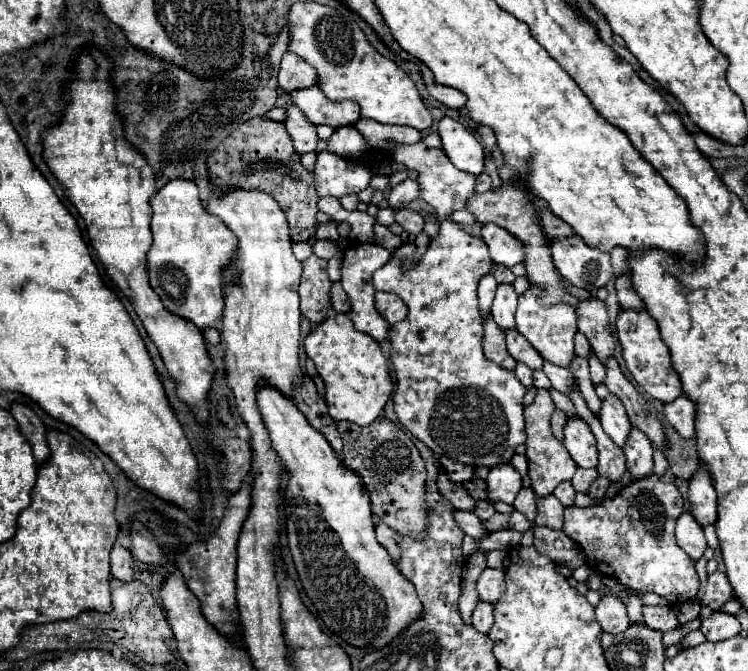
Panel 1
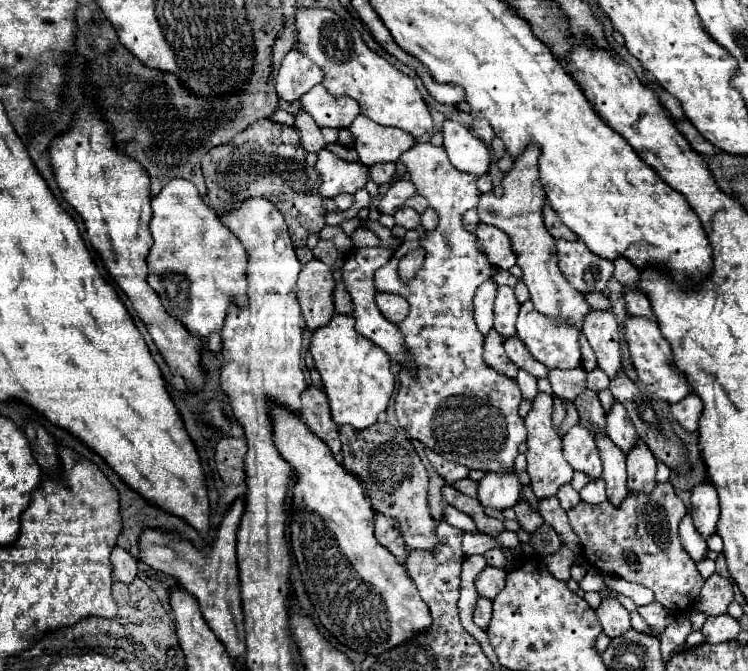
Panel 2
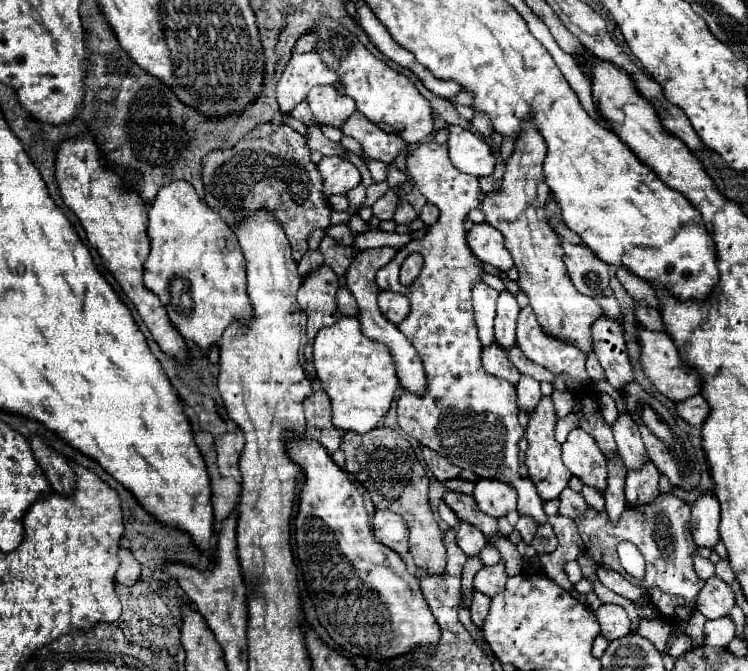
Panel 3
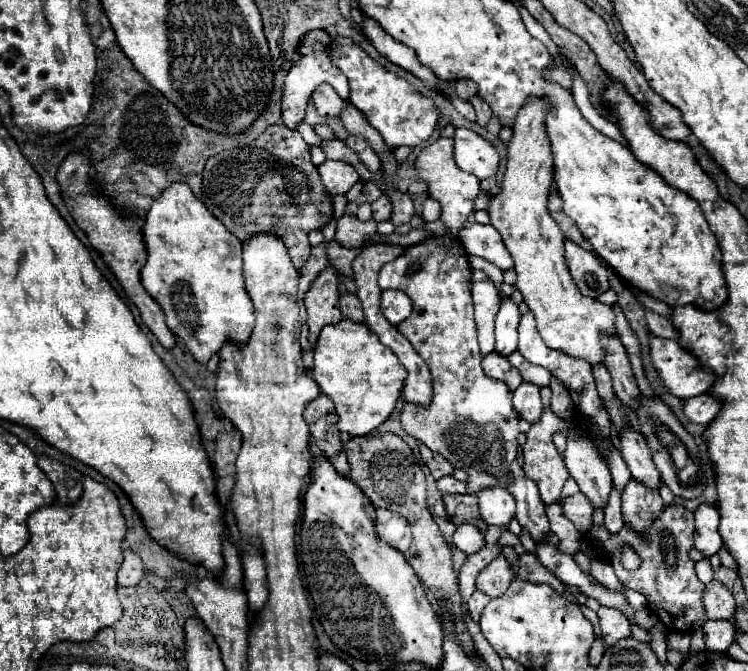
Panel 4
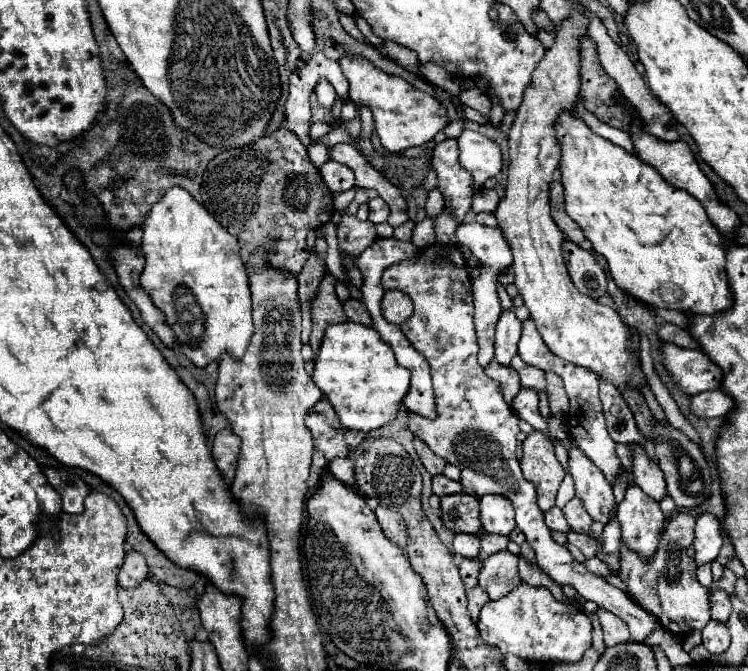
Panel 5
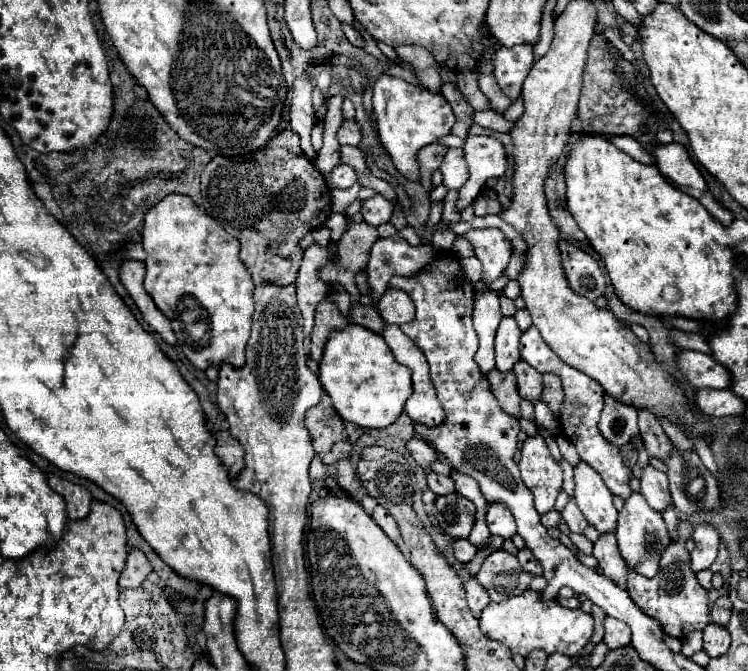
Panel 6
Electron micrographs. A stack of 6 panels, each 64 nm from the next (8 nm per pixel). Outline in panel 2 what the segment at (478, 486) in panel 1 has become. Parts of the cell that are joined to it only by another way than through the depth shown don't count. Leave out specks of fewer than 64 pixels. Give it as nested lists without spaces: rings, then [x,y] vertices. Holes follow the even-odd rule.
[[[464,478],[464,480],[458,480],[456,484],[452,484],[456,490],[460,490],[462,494],[466,494],[466,496],[472,496],[472,498],[476,498],[476,488],[478,488],[478,482],[474,482],[474,480],[470,480],[470,478]]]

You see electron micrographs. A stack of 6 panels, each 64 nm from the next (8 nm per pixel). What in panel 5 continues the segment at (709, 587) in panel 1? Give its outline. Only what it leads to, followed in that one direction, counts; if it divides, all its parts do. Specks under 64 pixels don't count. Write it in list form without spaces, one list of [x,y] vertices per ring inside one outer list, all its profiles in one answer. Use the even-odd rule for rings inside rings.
[[[716,590],[710,594],[710,608],[712,608],[712,620],[716,622],[728,622],[728,616],[732,612],[730,596],[724,590]]]

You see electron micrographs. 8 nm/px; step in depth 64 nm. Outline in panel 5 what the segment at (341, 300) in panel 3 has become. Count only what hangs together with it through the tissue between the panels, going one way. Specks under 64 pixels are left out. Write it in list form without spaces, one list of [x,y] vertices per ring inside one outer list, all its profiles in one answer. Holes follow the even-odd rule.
[[[346,300],[344,302],[344,312],[348,316],[348,320],[356,322],[356,324],[364,324],[364,326],[372,326],[372,318],[370,312],[366,310],[366,306],[360,300]]]

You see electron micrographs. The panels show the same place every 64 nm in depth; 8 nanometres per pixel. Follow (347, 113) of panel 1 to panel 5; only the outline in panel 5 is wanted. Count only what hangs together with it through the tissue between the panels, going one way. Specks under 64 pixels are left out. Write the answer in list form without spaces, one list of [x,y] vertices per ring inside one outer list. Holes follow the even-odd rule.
[[[318,80],[318,84],[316,84],[316,98],[318,98],[318,102],[324,108],[328,108],[328,110],[332,108],[332,104],[336,100],[336,92],[334,92],[334,88],[332,88],[332,84],[328,80]]]

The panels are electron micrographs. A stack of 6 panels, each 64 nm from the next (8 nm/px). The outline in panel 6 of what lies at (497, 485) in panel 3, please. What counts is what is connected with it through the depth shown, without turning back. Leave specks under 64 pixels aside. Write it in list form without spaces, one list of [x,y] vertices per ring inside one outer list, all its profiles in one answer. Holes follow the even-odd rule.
[[[490,504],[486,512],[488,528],[494,536],[500,536],[504,540],[512,540],[516,534],[516,522],[512,520],[512,514],[504,504]]]

